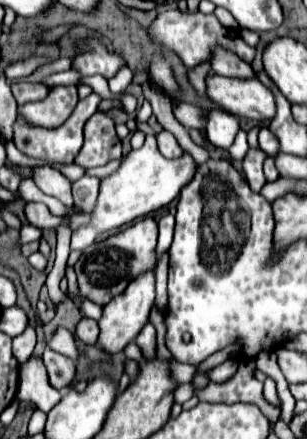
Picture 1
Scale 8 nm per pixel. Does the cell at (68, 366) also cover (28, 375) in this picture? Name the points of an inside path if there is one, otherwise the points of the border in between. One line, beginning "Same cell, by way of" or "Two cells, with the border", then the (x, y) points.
Two cells, with the border (42, 357), (47, 372), (48, 382), (53, 387), (55, 387), (55, 389), (58, 389), (60, 392), (63, 392)

